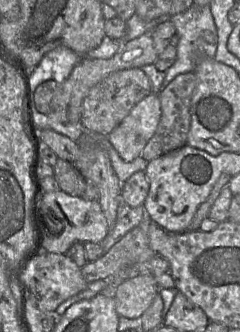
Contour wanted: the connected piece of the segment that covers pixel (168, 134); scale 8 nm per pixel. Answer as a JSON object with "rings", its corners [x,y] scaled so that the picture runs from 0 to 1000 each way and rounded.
{"rings":[[[808,214],[733,229],[663,283],[671,313],[671,352],[642,407],[608,434],[588,473],[625,488],[696,461],[750,449],[779,437],[783,401],[792,392],[796,298],[817,262],[817,226]]]}

